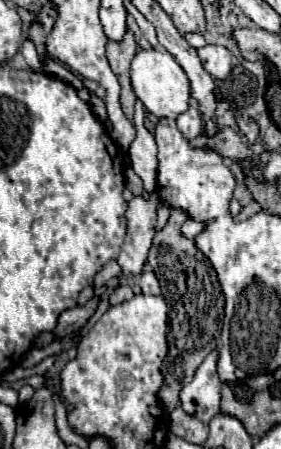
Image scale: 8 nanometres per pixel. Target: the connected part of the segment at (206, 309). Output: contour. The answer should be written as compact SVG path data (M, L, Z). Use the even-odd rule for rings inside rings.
M170 207L170 217L164 229L160 229L154 235L154 243L148 253L148 263L162 287L162 297L164 301L172 301L168 303L168 319L170 319L168 355L162 363L164 383L158 391L158 399L162 401L166 413L172 413L176 409L176 405L180 403L178 399L180 389L192 381L194 371L200 367L204 357L216 349L216 341L220 339L222 317L224 317L224 293L220 289L212 263L206 259L202 251L198 251L192 239L186 239L180 233L180 227L186 219L188 215L182 209ZM166 285L184 285L184 289L164 291Z

